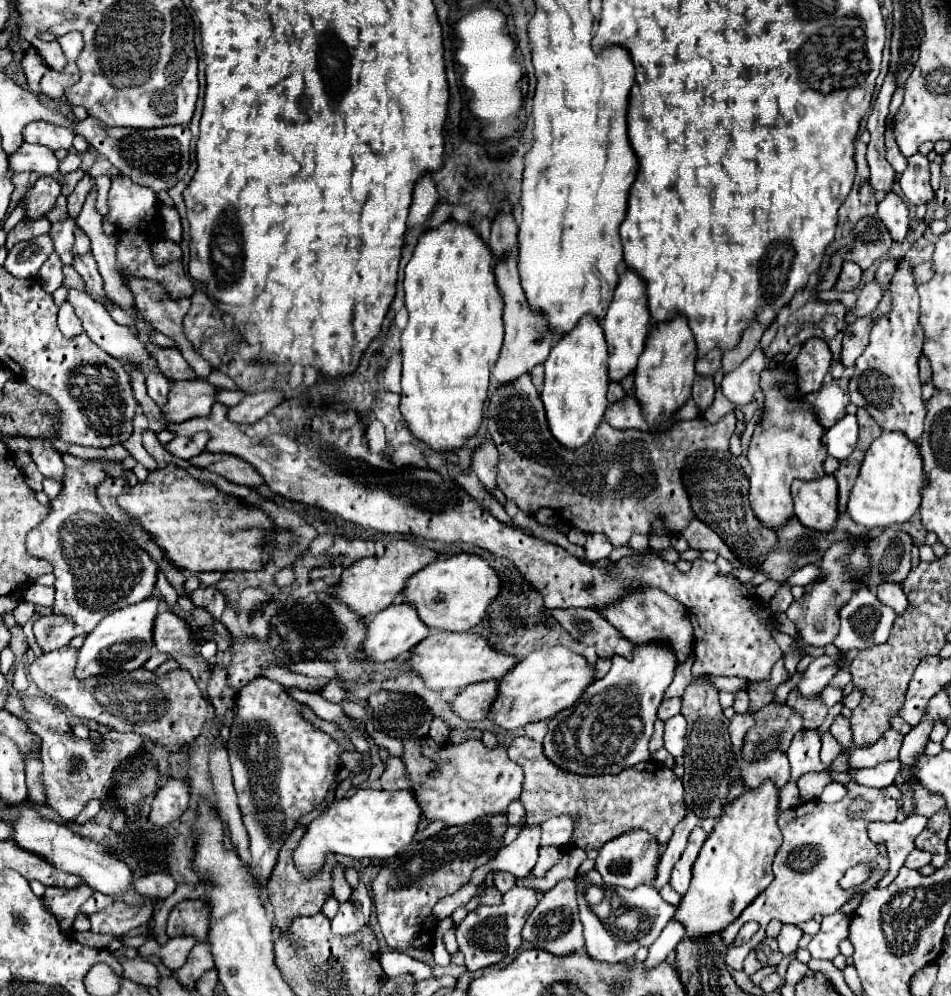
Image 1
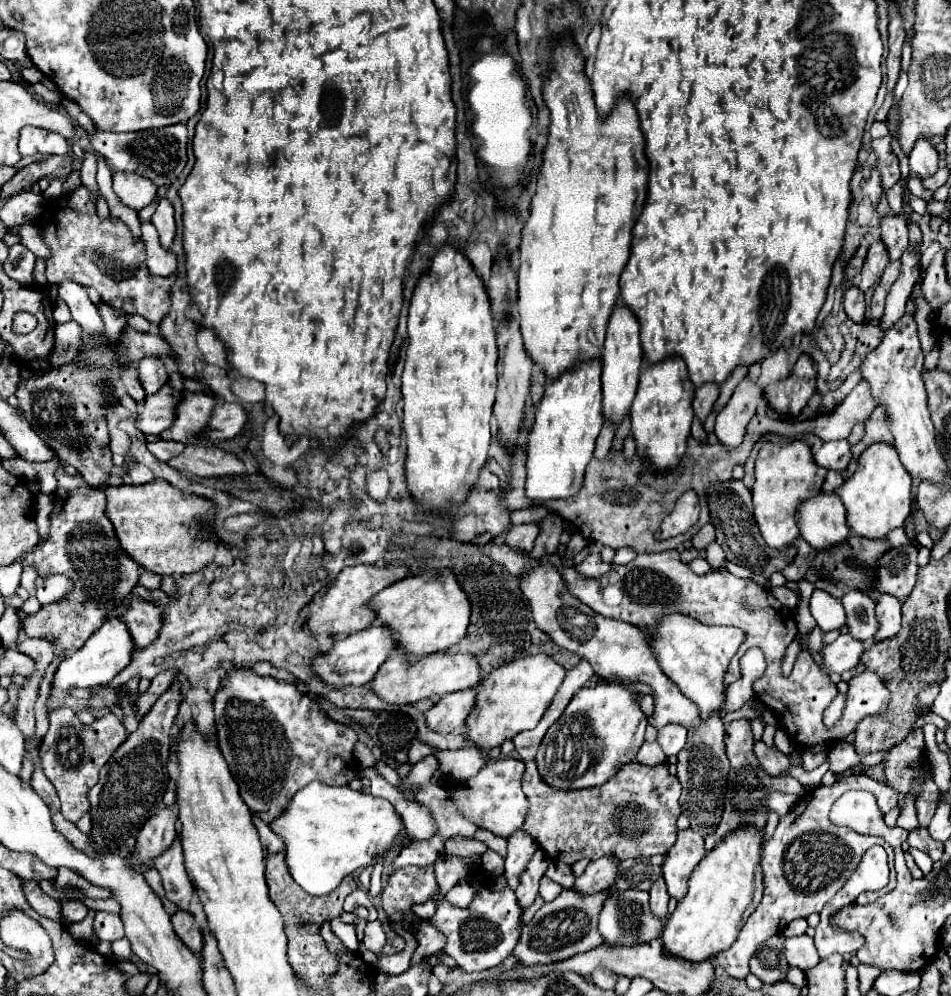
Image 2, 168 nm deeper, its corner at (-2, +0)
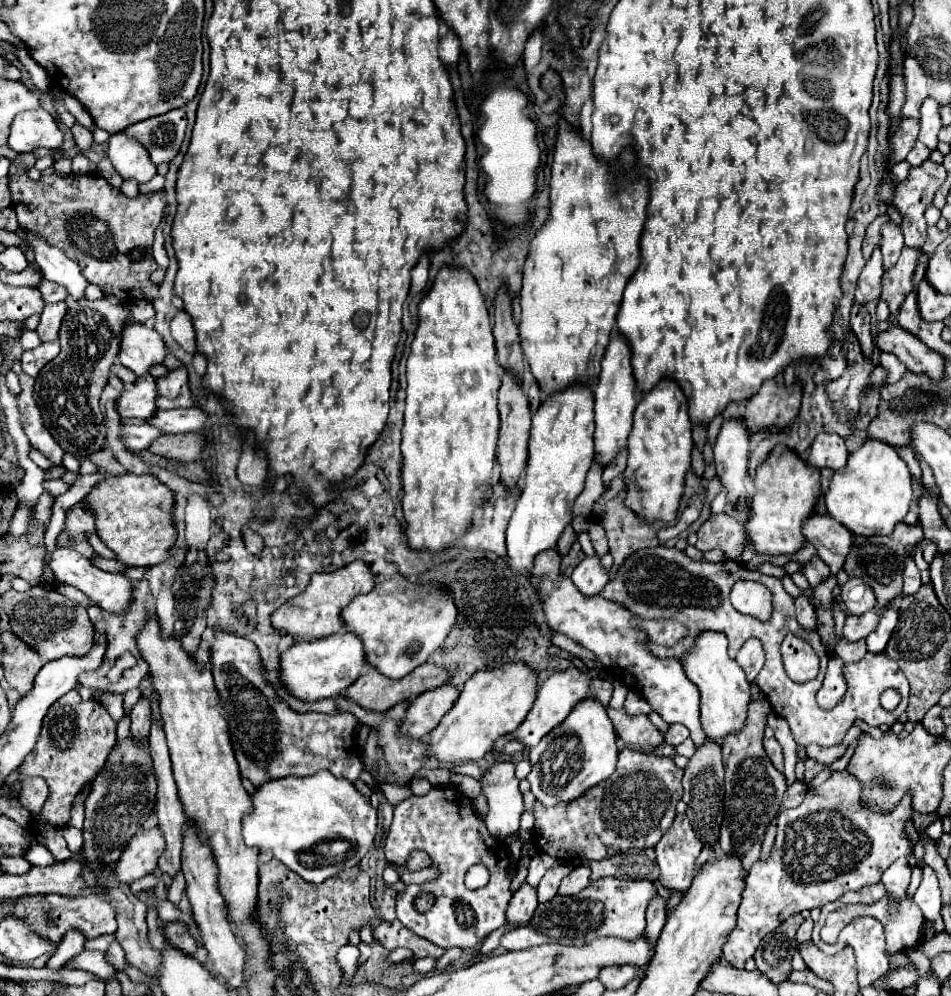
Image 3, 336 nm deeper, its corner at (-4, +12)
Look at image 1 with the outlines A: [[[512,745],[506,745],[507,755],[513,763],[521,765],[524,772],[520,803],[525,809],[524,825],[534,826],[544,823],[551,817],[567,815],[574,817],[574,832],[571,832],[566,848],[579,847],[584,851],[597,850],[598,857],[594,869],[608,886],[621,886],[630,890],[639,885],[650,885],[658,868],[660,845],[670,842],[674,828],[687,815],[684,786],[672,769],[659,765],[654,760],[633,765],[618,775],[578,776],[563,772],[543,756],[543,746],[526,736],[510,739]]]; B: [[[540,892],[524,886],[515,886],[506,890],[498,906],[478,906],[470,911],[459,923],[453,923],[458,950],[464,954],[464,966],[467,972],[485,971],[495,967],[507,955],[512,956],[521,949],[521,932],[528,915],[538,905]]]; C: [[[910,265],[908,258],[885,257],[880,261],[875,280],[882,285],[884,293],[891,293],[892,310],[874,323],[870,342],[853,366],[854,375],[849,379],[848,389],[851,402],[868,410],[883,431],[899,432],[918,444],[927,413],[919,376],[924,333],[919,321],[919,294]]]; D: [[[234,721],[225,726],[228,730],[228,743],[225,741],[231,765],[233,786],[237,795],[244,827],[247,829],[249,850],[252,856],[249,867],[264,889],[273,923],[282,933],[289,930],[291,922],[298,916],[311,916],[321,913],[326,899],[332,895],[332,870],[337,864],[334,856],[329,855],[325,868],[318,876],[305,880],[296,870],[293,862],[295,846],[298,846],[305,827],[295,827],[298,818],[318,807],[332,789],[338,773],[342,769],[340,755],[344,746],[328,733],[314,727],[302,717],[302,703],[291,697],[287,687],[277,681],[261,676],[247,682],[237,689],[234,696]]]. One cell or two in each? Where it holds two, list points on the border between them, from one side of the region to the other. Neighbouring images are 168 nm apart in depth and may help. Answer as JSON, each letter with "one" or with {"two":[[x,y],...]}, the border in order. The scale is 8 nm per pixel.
{"A":{"two":[[659,845],[642,829],[634,828],[609,840],[597,850]]},"B":"one","C":"one","D":{"two":[[295,827],[283,841],[264,889]]}}

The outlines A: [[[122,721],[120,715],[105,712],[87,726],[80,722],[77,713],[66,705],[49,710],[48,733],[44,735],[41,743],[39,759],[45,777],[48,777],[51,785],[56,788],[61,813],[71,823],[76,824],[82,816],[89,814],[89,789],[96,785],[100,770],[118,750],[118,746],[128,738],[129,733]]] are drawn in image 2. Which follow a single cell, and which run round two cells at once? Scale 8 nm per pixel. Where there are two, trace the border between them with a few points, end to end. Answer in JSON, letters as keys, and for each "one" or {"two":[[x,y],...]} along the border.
{"A":"one"}

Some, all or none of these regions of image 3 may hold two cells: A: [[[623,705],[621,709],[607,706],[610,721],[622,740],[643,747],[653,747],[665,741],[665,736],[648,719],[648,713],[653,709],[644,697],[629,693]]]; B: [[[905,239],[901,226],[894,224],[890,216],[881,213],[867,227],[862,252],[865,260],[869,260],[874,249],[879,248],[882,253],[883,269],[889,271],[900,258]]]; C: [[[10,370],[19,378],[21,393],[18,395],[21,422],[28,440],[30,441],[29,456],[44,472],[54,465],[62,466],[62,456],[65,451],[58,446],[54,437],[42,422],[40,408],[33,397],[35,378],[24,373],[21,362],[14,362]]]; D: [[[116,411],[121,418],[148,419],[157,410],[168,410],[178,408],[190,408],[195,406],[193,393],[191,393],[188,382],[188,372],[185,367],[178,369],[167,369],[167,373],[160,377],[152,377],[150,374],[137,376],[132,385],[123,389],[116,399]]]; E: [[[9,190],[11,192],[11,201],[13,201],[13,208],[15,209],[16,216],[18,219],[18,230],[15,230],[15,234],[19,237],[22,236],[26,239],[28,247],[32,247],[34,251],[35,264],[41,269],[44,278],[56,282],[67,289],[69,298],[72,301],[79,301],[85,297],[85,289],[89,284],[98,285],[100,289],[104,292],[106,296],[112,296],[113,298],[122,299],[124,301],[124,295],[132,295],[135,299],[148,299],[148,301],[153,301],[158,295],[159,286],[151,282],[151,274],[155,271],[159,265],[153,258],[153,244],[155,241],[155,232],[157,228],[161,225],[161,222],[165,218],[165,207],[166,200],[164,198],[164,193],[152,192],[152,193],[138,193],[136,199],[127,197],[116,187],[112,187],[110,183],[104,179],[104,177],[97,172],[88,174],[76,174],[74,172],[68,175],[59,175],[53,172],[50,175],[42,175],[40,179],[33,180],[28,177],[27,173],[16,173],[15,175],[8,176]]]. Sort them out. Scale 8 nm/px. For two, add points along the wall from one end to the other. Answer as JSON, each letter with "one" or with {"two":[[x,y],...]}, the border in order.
{"A":{"two":[[622,708],[631,715],[641,713],[647,715]]},"B":{"two":[[890,221],[887,221],[880,228],[879,247]]},"C":{"two":[[31,446],[33,445],[55,464]]},"D":{"two":[[155,378],[156,396],[154,401],[157,409]]},"E":{"two":[[19,226],[40,234],[50,244],[59,248],[75,262],[81,274],[89,283]]}}

